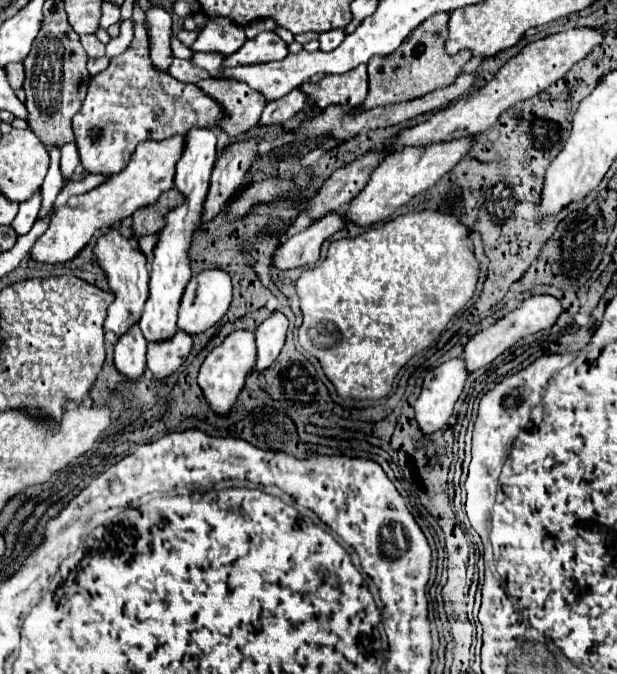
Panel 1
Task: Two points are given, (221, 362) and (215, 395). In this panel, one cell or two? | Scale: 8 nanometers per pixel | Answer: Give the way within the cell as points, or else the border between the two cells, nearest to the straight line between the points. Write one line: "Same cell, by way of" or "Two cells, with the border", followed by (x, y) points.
Same cell, by way of (216, 380)

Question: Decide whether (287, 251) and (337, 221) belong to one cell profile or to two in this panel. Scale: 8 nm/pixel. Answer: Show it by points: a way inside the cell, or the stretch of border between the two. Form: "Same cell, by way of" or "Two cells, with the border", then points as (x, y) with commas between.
Same cell, by way of (312, 233)

